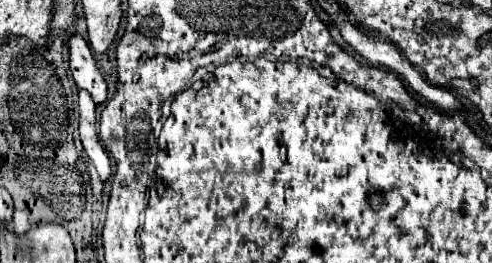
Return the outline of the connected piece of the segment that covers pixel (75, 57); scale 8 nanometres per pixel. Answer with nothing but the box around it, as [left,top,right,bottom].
[68,33,106,105]

